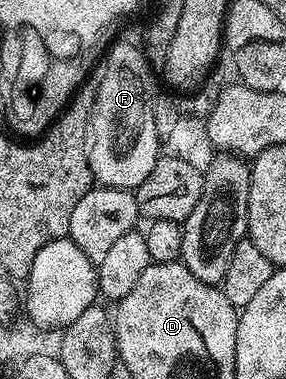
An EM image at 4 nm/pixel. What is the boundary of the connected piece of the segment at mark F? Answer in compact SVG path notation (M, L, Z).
M114 38L109 44L103 63L105 72L99 75L90 121L89 168L100 186L136 189L151 177L151 169L155 169L162 154L163 139L157 133L153 107L157 99L157 83L153 80L155 68L147 61L144 46L138 40L136 43L133 39L121 38Z

